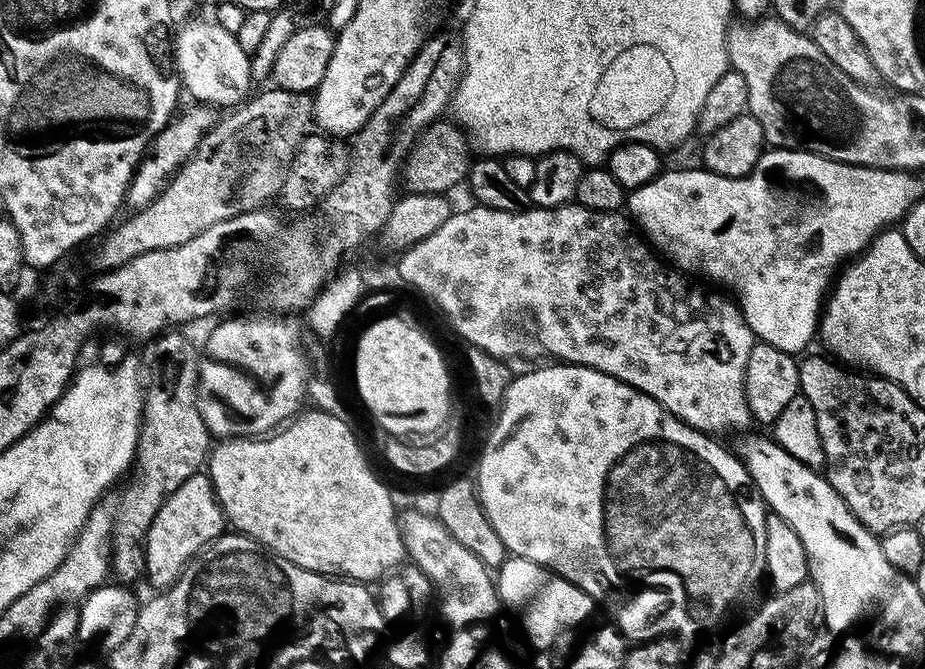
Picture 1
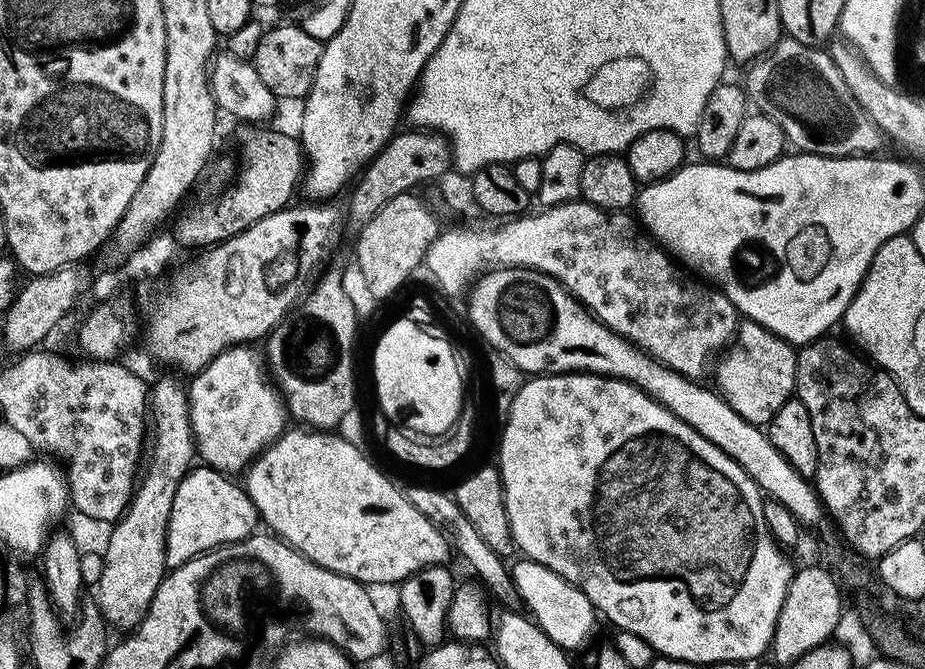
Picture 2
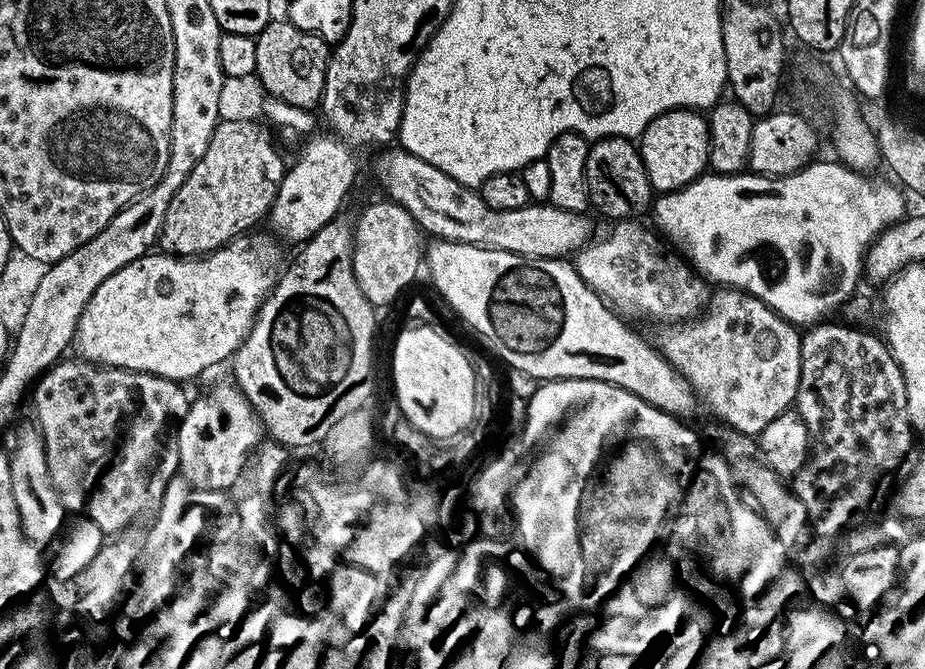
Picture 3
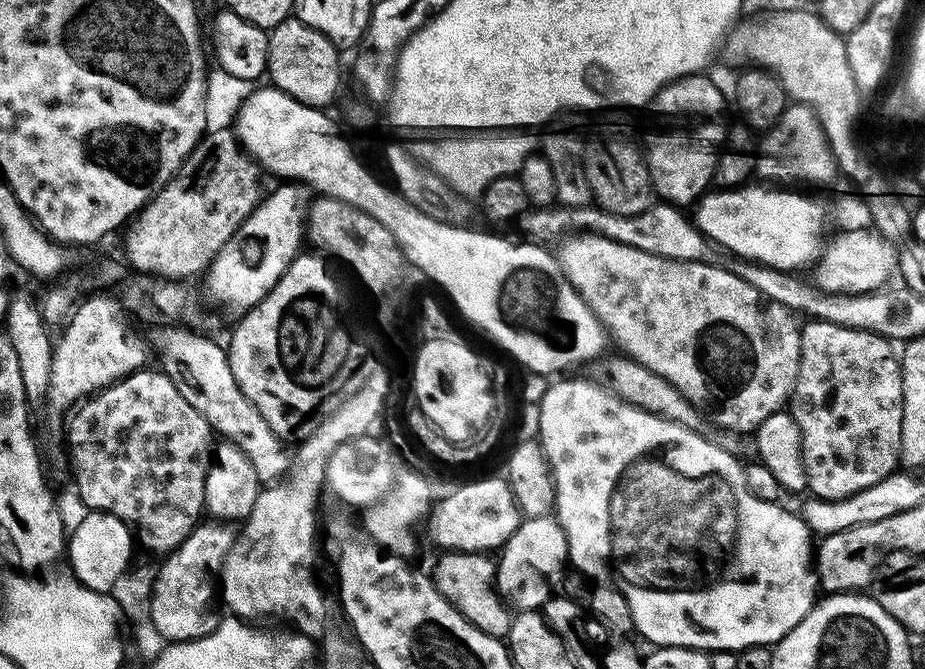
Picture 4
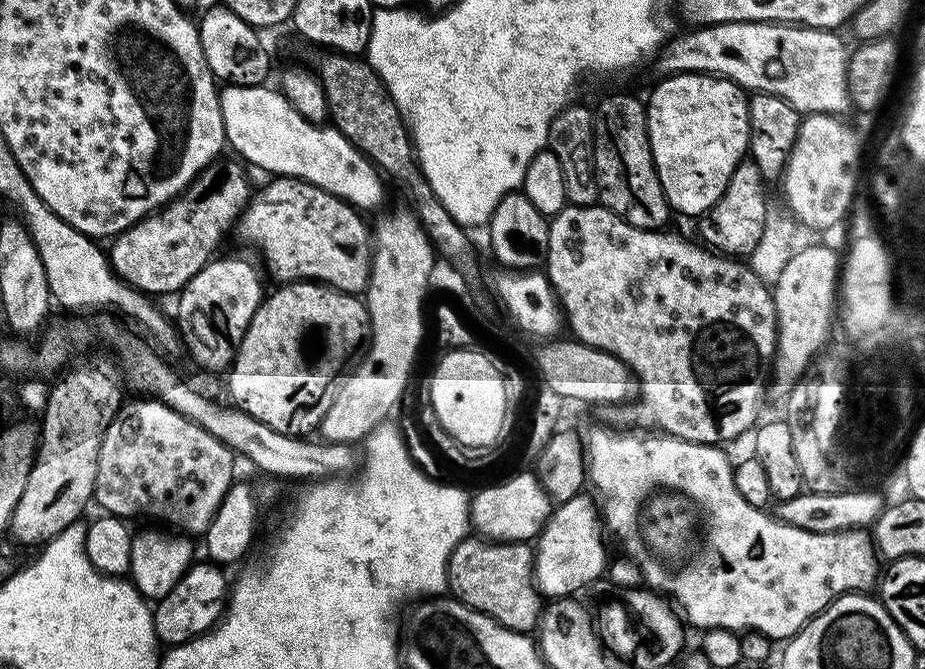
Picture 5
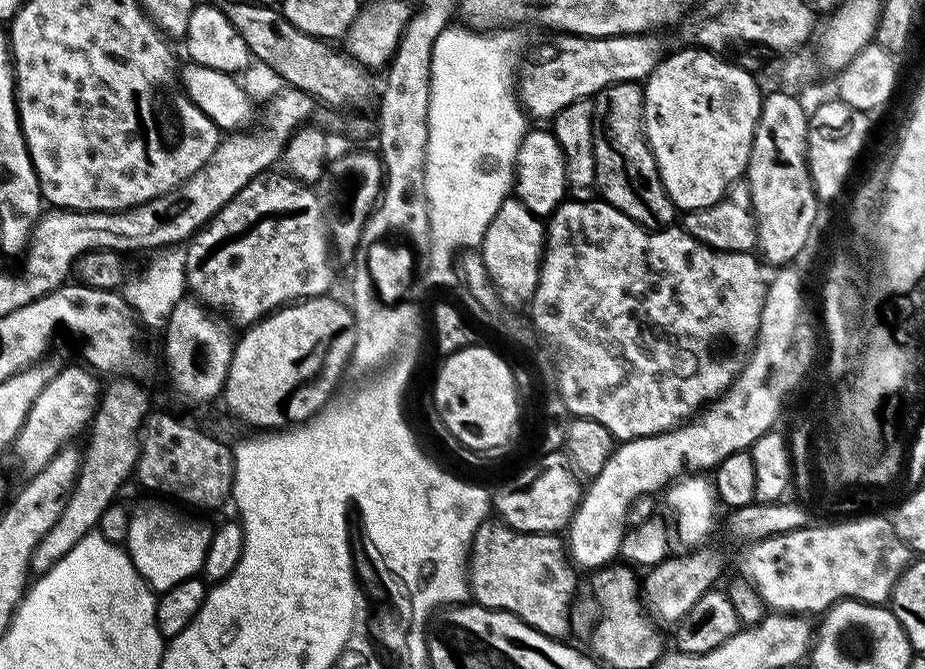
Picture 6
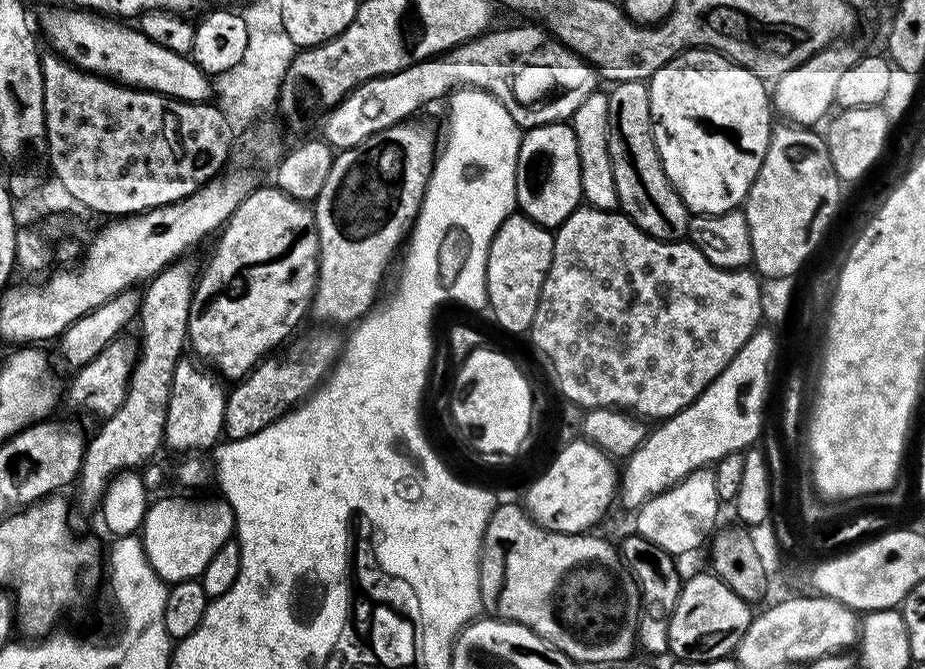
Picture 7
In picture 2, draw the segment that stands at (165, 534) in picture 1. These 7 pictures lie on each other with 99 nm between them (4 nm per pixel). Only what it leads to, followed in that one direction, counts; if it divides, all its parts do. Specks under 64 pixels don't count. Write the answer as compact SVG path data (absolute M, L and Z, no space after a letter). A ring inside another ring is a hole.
M193 466L182 478L174 495L165 540L165 562L169 569L179 568L186 561L203 552L211 552L221 544L244 540L257 531L256 507L243 487L232 480L235 479L207 466Z

